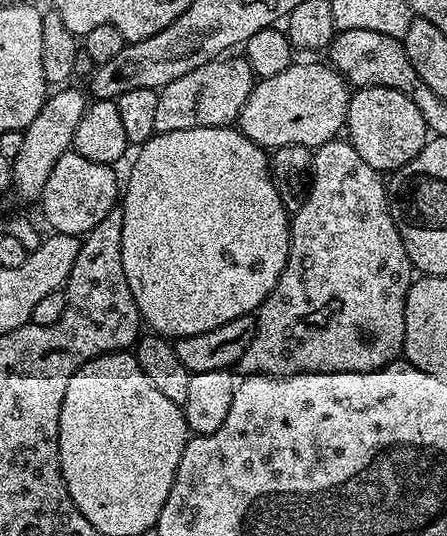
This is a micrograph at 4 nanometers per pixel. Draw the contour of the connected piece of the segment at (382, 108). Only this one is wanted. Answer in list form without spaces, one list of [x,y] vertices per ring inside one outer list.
[[[388,88],[352,91],[345,132],[357,154],[361,154],[361,158],[380,174],[395,172],[417,158],[429,139],[429,129],[425,118],[421,118],[421,110],[417,110],[417,106],[405,94]]]

